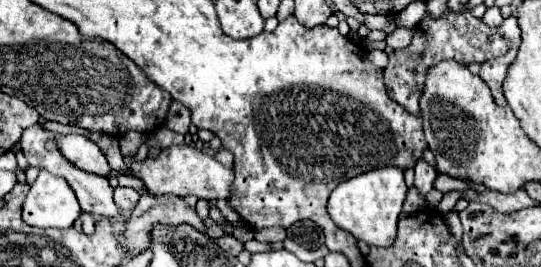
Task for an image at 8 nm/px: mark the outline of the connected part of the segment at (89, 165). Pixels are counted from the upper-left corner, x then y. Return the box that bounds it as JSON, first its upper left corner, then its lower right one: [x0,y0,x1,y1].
[54,134,110,176]

